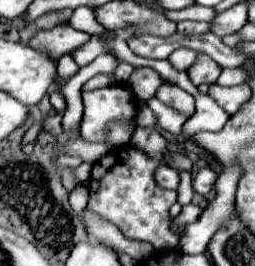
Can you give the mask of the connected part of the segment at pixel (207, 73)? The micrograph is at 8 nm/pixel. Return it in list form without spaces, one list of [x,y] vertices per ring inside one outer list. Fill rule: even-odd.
[[[198,53],[194,65],[192,65],[186,73],[188,73],[188,77],[190,77],[190,81],[192,81],[194,85],[202,85],[202,83],[212,85],[212,83],[216,83],[216,79],[218,79],[218,71],[222,73],[222,69],[220,69],[220,65],[218,65],[216,61],[212,61],[212,59],[210,59],[208,55],[204,55],[204,53]]]

